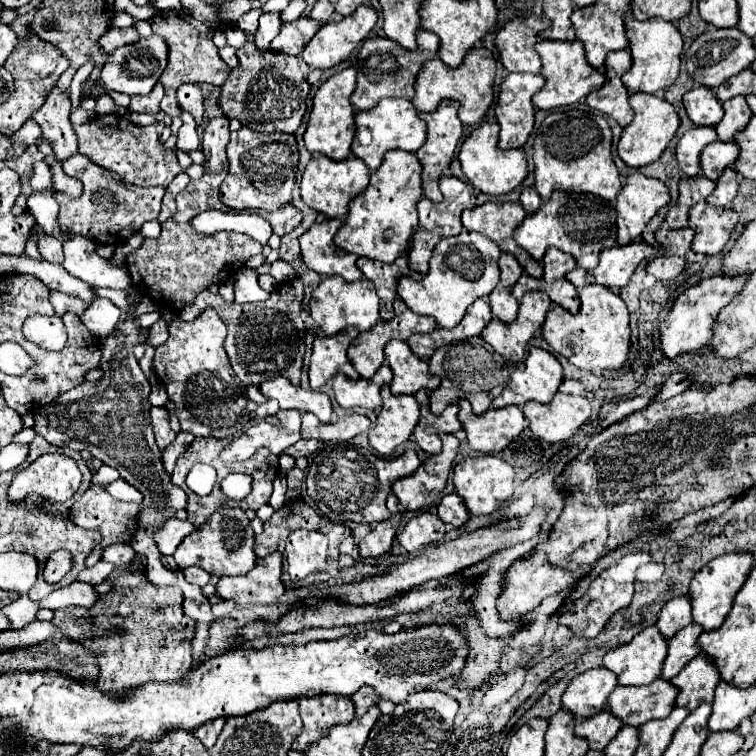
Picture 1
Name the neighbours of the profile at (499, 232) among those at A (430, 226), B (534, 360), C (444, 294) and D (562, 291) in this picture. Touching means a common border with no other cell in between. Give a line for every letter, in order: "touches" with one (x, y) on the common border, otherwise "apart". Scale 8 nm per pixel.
A: touches (461, 215)
B: apart
C: touches (485, 236)
D: touches (534, 276)

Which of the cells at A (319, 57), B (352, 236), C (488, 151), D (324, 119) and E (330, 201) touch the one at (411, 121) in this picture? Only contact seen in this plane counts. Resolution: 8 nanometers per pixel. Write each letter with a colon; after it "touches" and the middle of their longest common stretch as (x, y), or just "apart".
A: apart
B: touches (390, 150)
C: apart
D: touches (354, 132)
E: touches (363, 162)

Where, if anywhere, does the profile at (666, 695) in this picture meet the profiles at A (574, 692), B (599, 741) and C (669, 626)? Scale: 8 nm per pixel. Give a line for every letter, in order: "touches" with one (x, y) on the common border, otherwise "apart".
A: touches (608, 696)
B: touches (615, 716)
C: apart

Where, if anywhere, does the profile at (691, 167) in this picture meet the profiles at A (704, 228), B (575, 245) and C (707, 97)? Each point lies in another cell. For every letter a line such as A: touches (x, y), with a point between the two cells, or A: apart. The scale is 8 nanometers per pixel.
A: apart
B: apart
C: touches (703, 126)

